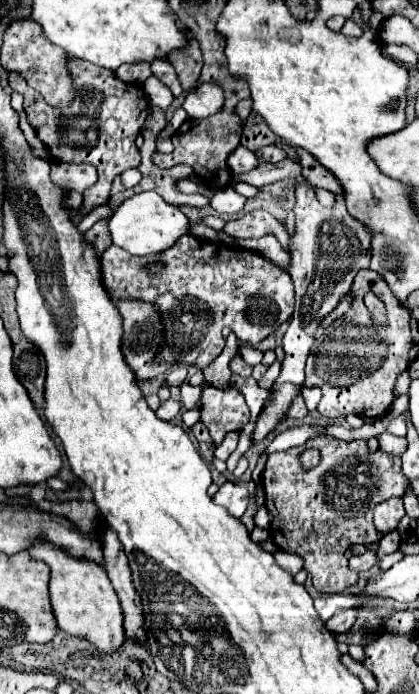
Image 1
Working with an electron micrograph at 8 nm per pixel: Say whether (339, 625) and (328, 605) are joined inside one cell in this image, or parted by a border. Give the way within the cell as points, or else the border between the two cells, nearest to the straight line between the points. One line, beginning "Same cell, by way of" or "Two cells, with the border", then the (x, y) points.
Two cells, with the border (325, 623), (327, 623), (332, 617), (334, 617), (334, 615), (339, 615), (341, 612), (344, 612), (345, 610), (354, 607), (357, 609)

